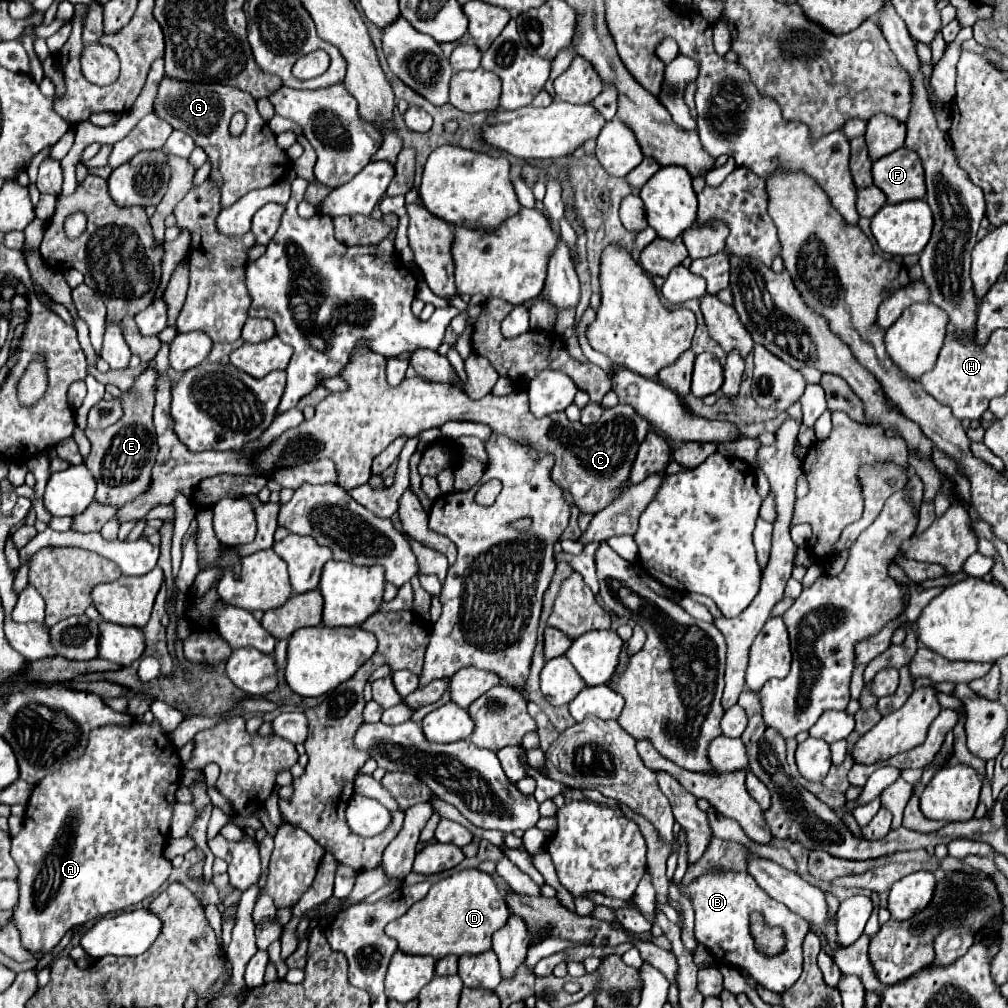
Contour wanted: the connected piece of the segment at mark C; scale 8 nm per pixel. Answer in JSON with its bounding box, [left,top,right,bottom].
[263,339,649,515]

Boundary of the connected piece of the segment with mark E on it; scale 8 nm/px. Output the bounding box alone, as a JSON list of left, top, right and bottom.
[85,361,159,509]

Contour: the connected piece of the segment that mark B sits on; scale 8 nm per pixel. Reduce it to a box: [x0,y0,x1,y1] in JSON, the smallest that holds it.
[683,873,809,993]

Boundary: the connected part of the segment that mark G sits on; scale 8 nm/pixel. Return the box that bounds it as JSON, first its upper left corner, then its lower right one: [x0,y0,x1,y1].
[155,77,293,207]

